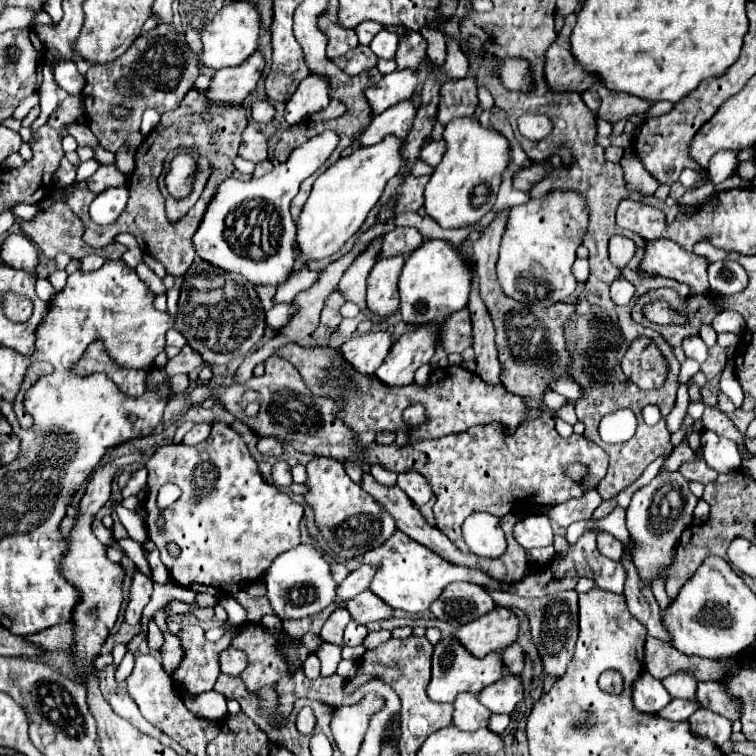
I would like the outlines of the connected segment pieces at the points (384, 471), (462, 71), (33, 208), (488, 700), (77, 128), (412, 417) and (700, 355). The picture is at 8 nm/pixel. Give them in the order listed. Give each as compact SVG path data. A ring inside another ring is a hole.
M380 464L370 466L370 474L372 474L380 484L386 484L386 486L396 484L396 474L394 474L392 470L388 470L388 468L384 468L384 466L380 466Z
M450 40L448 42L448 54L446 54L446 64L442 68L446 72L446 76L450 78L464 78L466 76L466 70L468 70L468 60L464 56L464 52L460 50L460 46Z
M18 204L16 208L12 208L12 212L22 218L22 220L32 220L38 212L40 212L40 206L38 204Z
M506 672L498 682L486 686L478 696L492 714L512 714L516 704L524 698L524 686L520 676Z
M70 124L68 126L68 134L72 134L78 142L78 146L88 146L88 148L96 148L100 142L98 138L92 134L92 130L86 124Z
M420 404L410 406L410 408L404 412L404 420L406 420L408 424L422 424L424 418L426 418L426 412L424 412L424 408L422 408Z
M690 336L682 342L682 348L688 358L694 358L698 362L704 362L708 358L708 346L702 342L700 336Z

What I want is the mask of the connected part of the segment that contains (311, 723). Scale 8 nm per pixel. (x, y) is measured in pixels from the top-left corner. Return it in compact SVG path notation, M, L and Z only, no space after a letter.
M302 708L300 714L298 714L298 718L296 718L296 728L298 728L298 732L302 732L302 734L312 734L312 732L314 732L314 726L316 726L316 718L314 718L312 710L310 710L310 708Z

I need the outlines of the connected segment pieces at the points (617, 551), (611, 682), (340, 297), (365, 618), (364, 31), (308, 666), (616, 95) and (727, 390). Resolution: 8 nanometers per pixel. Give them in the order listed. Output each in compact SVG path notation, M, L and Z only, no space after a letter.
M608 532L598 534L598 550L600 550L604 556L608 556L610 560L620 560L620 556L622 556L622 552L624 552L622 548L624 548L622 542L616 540L612 534L608 534Z
M606 670L606 672L602 672L602 676L600 676L600 688L604 690L604 692L612 692L612 694L618 694L618 692L622 692L622 674L620 672L616 672L616 670Z
M336 286L328 296L326 296L326 300L324 300L324 304L328 306L328 308L334 308L334 310L340 310L342 306L344 306L344 302L346 302L346 298L344 298L344 294L342 294L342 290Z
M370 590L348 600L344 606L348 608L350 616L358 624L370 624L370 622L376 622L382 618L392 618L392 608L388 604L384 604L384 600L374 596L374 592L370 592Z
M366 20L366 22L358 24L358 28L354 28L354 30L356 30L358 38L360 38L360 44L370 44L370 40L374 38L374 34L376 34L376 32L380 32L380 30L384 30L384 28L386 28L386 26L378 24L378 22Z
M311 653L310 656L304 660L304 664L302 664L302 670L304 670L304 674L306 674L308 678L319 678L320 660L318 660L318 656L316 656L314 653Z
M598 82L598 94L600 94L600 108L598 108L598 118L610 120L616 124L622 118L628 118L632 114L644 114L652 106L650 100L624 94L624 92L610 92L610 88L602 82Z
M728 362L726 366L724 366L724 370L722 370L722 378L720 378L720 390L736 404L736 408L740 408L742 406L742 398L744 398L744 394L742 394L742 388L740 388L740 384L736 382L736 378L734 378L734 366Z

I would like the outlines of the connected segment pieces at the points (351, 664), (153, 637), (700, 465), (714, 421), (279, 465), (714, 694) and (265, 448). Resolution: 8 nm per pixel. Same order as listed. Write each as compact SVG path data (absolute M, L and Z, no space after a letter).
M342 660L338 664L338 670L336 670L338 676L342 676L344 680L352 680L356 674L358 674L358 664L354 660Z
M150 620L148 622L148 646L150 646L150 650L156 650L156 652L160 652L162 644L164 644L164 638L162 638L162 632L160 632L160 628L154 624L153 620Z
M700 460L700 462L692 462L692 464L682 464L682 466L680 466L680 472L682 472L688 480L692 480L692 482L700 482L700 484L704 484L704 486L718 478L718 472L710 470L710 466L704 464L704 460Z
M708 406L708 408L704 410L702 424L704 424L706 430L712 430L712 432L724 436L724 438L734 440L734 444L736 444L738 450L740 450L740 456L742 456L742 458L748 456L748 450L746 450L746 446L744 446L744 436L740 434L740 430L734 426L734 422L732 422L724 412L720 412L718 408Z
M278 460L272 468L272 480L276 486L280 488L288 488L292 484L292 474L290 474L290 466L284 460Z
M698 682L696 696L702 704L702 708L710 708L712 712L728 718L728 720L740 720L742 708L740 702L718 682Z
M260 438L258 450L263 455L278 457L283 452L283 446L276 438Z

